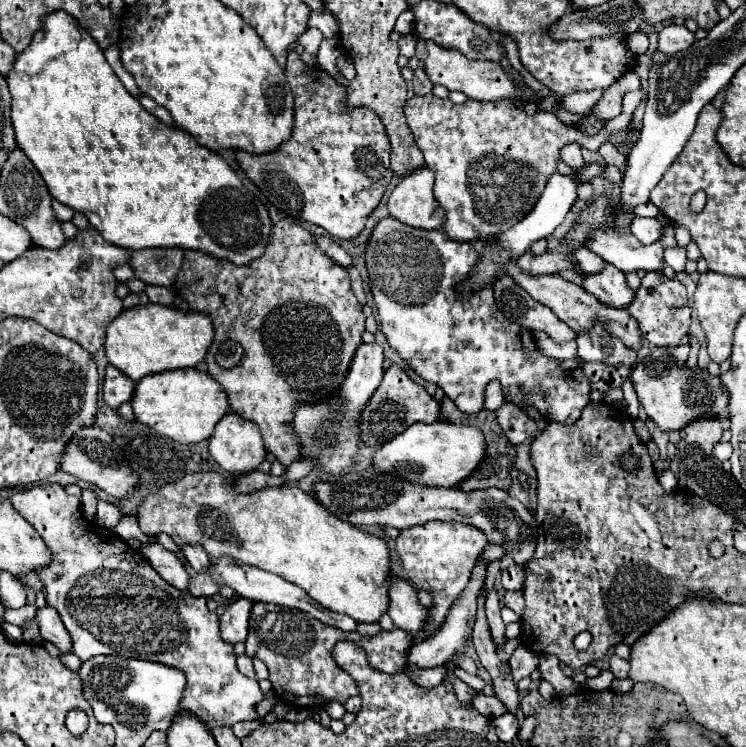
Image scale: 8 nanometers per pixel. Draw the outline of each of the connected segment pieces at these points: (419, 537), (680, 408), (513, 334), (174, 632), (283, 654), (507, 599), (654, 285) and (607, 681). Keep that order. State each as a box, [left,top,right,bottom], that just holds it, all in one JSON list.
[[396,522,488,626],[632,350,730,432],[366,218,592,424],[12,484,264,726],[244,602,358,708],[504,590,524,616],[628,272,690,346],[584,670,614,690]]

